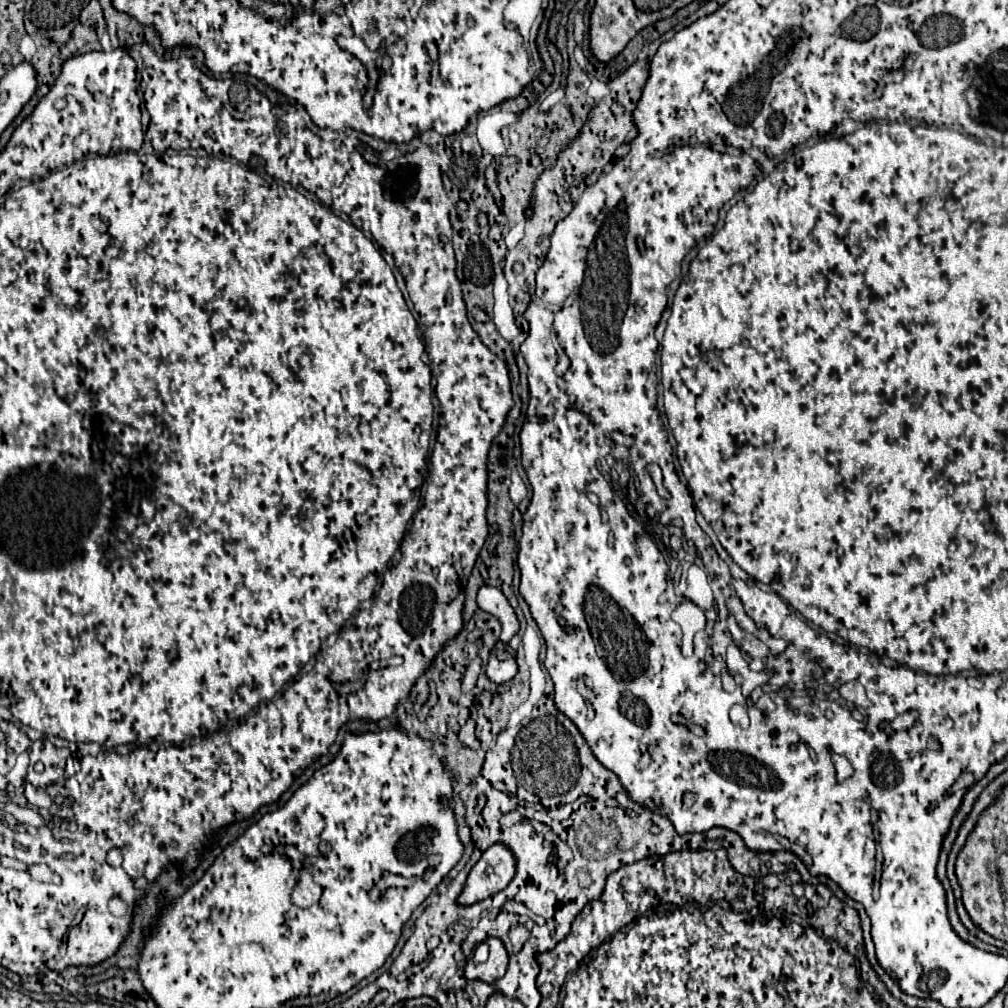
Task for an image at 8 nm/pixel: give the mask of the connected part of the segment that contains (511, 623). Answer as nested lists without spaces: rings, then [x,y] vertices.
[[[483,586],[477,592],[477,604],[479,604],[481,610],[493,614],[501,622],[500,641],[496,643],[496,648],[502,647],[507,650],[504,644],[508,644],[519,632],[519,620],[517,620],[515,610],[511,608],[509,600],[505,598],[505,594],[499,588]]]

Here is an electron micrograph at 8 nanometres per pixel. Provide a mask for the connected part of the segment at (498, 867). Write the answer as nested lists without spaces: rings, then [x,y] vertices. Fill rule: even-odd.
[[[495,844],[483,852],[479,862],[471,868],[465,888],[459,894],[457,902],[461,906],[477,904],[479,900],[485,900],[503,888],[513,880],[515,876],[515,858],[513,854],[501,846]]]

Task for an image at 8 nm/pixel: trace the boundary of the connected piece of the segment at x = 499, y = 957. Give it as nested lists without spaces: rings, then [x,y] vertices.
[[[489,938],[489,960],[483,964],[473,964],[473,960],[465,966],[465,978],[467,980],[481,980],[481,982],[495,982],[503,978],[507,970],[507,950],[499,938]]]

